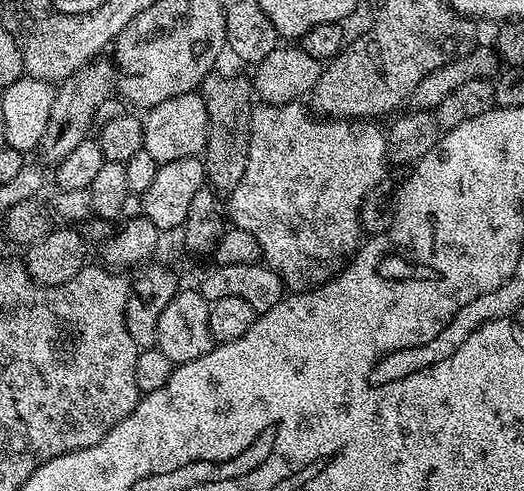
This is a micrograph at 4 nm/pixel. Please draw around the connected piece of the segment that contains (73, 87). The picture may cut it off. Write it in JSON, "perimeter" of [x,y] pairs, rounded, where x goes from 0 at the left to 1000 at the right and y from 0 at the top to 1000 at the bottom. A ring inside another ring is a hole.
{"perimeter":[[[185,118],[174,124],[107,177],[99,230],[94,232],[94,251],[86,257],[74,299],[74,314],[92,322],[94,332],[120,328],[141,299],[172,275],[170,261],[179,255],[183,222],[214,193],[223,163],[218,128],[206,122]]]}

